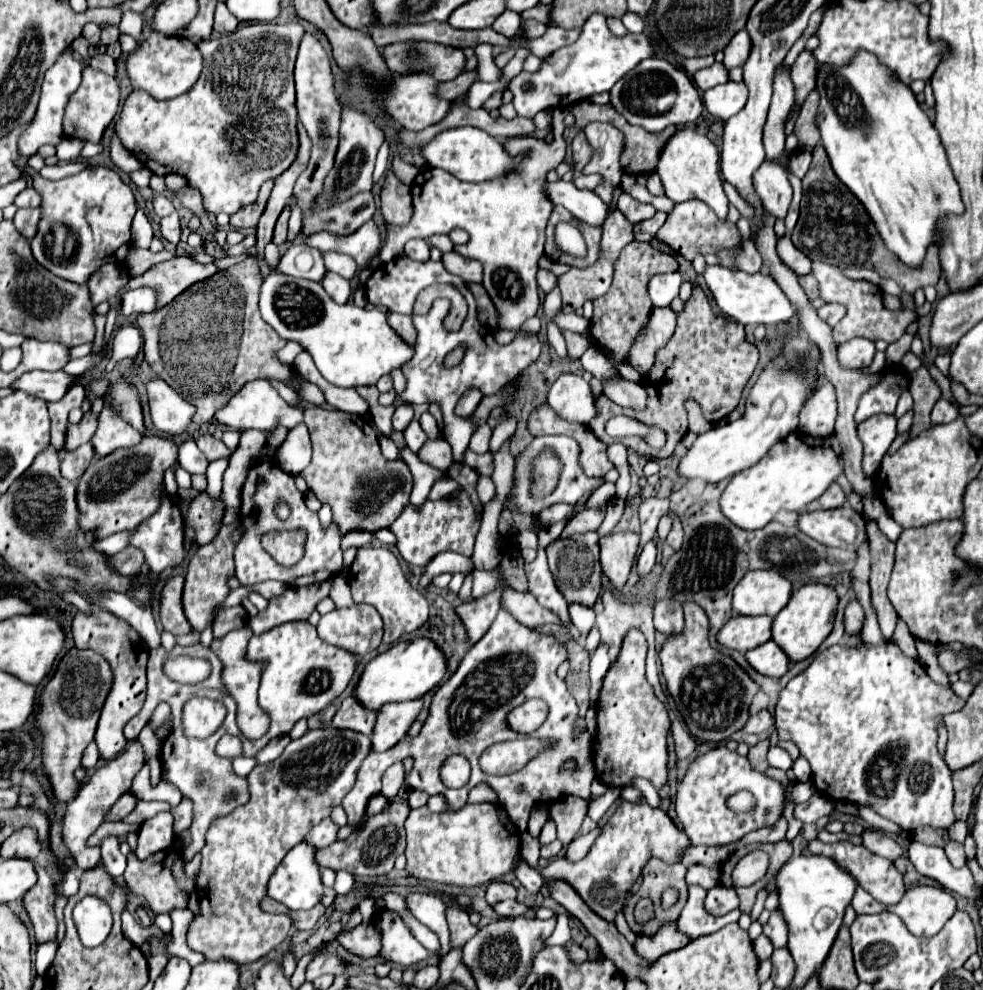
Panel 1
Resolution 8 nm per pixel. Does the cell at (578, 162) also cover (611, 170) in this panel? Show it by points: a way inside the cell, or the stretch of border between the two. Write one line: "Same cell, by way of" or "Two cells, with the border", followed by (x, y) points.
Two cells, with the border (582, 173), (583, 168), (593, 157), (593, 147), (589, 144), (583, 129)

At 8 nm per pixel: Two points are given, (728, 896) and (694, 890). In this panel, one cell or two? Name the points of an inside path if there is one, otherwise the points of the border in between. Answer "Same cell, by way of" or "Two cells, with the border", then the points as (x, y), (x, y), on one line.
Two cells, with the border (705, 892), (704, 907), (713, 916), (725, 916), (733, 910), (740, 909)

